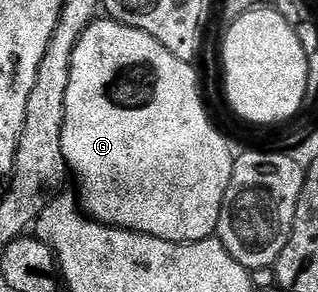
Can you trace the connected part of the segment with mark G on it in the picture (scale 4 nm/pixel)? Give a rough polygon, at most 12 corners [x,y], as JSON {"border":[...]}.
{"border":[[109,16],[72,52],[80,206],[215,237],[235,151],[198,74]]}

